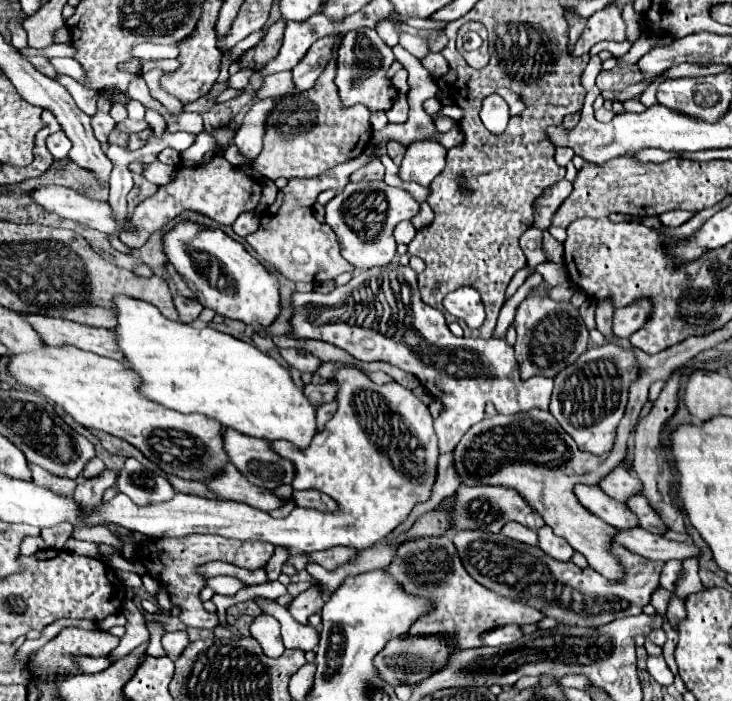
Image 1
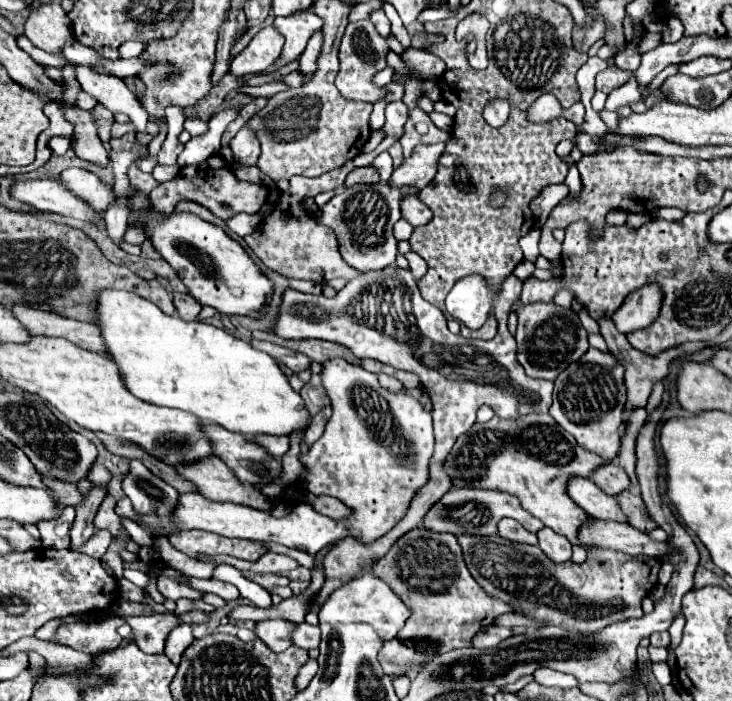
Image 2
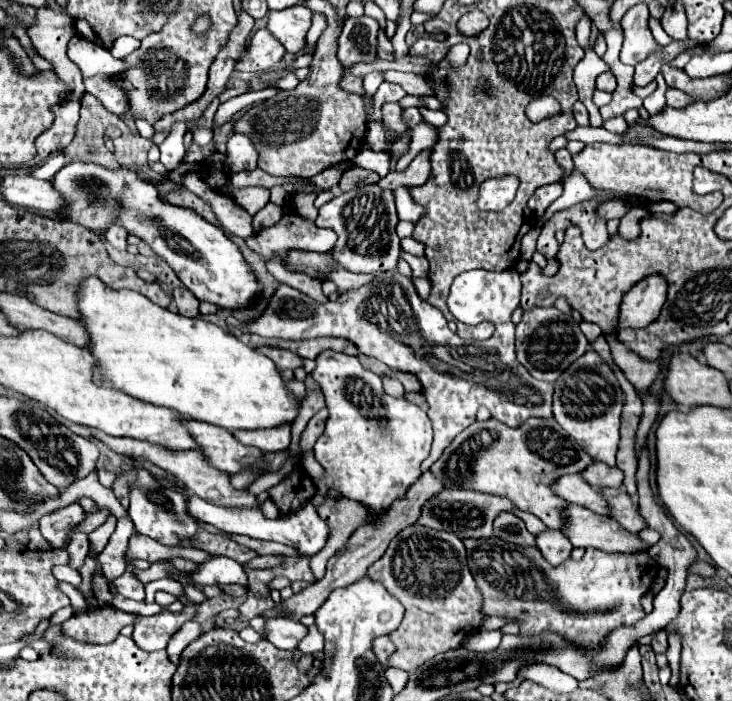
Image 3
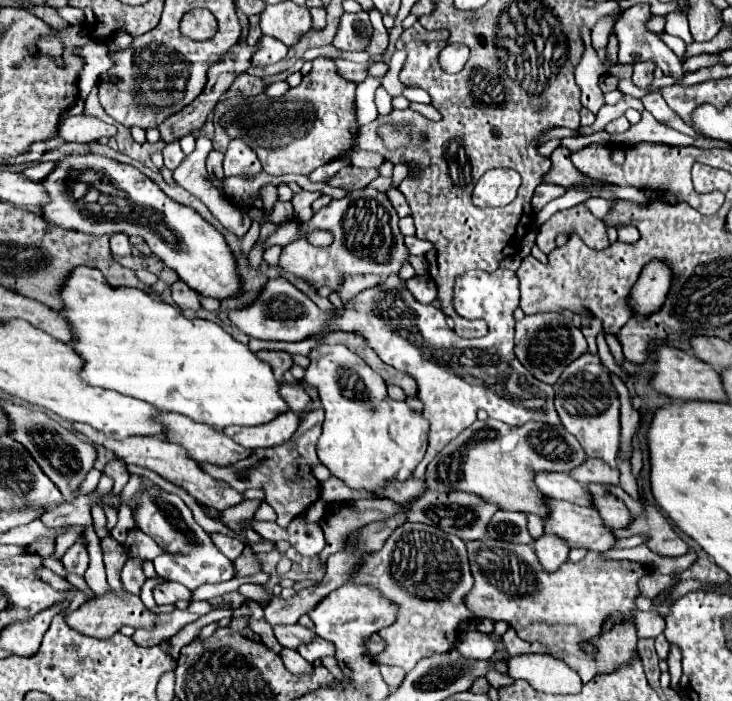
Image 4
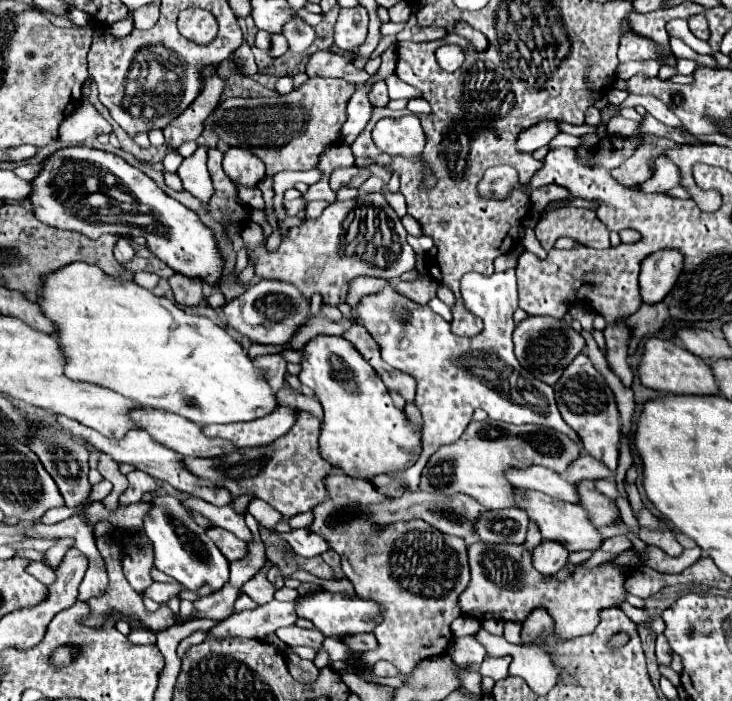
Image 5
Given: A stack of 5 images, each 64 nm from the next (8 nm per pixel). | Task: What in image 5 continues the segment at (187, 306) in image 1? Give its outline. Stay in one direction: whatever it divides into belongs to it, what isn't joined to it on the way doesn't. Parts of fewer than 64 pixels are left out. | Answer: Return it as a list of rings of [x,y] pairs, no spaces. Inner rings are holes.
[[[174,272],[170,278],[168,278],[168,284],[174,292],[174,298],[178,304],[184,304],[184,306],[198,306],[204,296],[202,296],[202,280],[196,280],[196,278],[186,278],[186,276],[180,276],[178,272]]]

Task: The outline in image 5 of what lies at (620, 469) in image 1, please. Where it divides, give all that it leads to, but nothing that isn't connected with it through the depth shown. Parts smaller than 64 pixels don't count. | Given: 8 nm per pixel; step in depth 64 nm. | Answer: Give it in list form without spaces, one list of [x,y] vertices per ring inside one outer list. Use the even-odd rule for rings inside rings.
[[[580,452],[578,460],[574,460],[566,472],[562,474],[568,482],[580,482],[580,480],[596,480],[596,478],[612,478],[614,472],[610,472],[604,464],[588,456],[586,452]]]

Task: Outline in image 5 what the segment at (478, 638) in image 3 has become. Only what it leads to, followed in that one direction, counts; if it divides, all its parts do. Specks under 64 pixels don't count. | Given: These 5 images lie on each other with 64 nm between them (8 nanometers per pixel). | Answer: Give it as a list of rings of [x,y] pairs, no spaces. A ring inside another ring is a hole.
[[[474,636],[454,638],[452,648],[448,648],[448,654],[458,666],[478,666],[486,658],[486,650],[476,642]]]

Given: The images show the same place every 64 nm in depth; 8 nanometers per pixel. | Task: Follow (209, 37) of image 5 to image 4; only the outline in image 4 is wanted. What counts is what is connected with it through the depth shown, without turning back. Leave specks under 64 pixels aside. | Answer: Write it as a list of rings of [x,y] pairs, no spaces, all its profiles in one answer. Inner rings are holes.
[[[196,8],[182,16],[180,32],[192,40],[210,40],[216,34],[216,18],[212,12]]]

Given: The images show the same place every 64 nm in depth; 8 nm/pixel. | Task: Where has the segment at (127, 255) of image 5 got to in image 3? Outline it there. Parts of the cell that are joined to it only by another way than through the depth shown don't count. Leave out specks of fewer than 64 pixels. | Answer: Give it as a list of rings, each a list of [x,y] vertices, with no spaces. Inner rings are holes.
[[[110,226],[104,235],[111,246],[119,250],[126,250],[126,246],[128,246],[128,242],[126,242],[128,232],[122,226]]]

